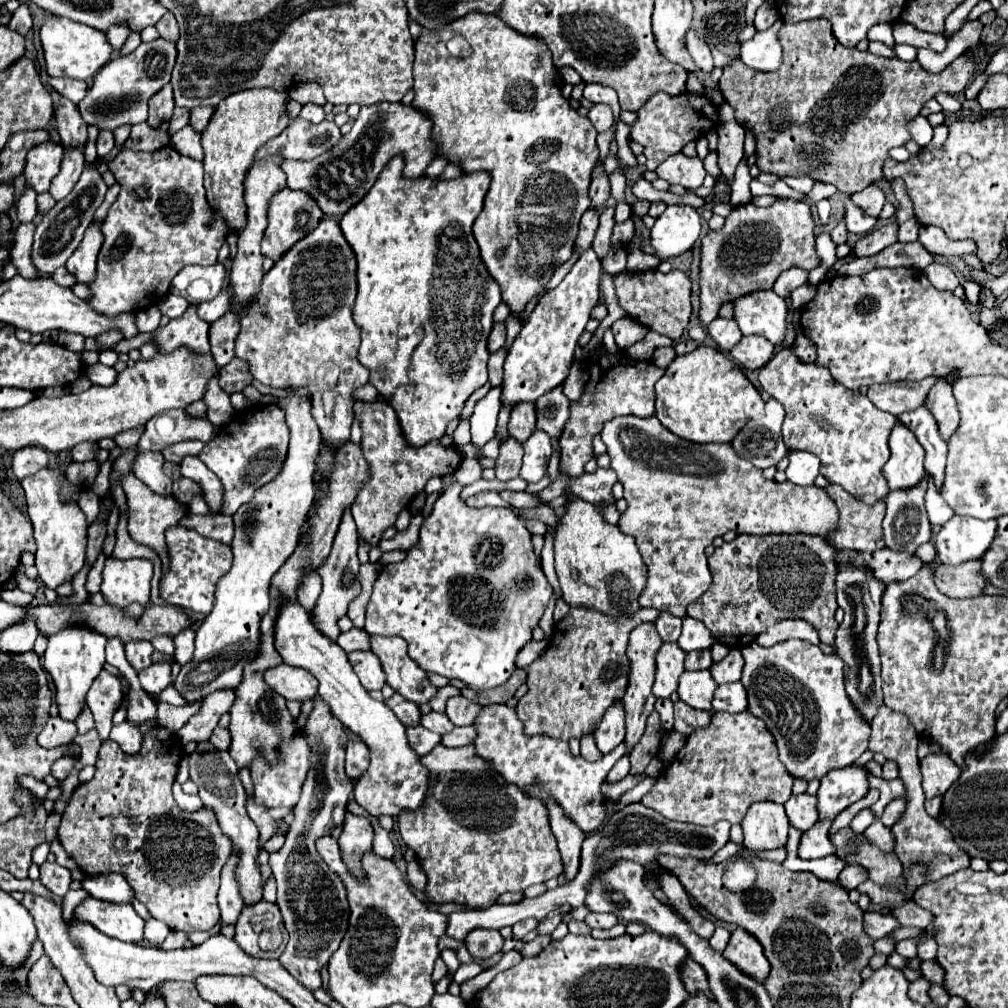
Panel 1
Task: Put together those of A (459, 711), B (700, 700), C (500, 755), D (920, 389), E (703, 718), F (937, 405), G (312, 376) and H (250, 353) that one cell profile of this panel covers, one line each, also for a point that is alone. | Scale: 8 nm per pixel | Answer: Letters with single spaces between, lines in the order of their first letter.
A
B
C
D
E
F
G H

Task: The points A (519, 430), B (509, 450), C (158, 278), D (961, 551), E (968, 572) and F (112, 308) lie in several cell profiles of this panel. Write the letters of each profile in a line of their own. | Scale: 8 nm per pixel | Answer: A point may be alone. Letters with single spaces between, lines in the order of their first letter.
A
B
C F
D
E

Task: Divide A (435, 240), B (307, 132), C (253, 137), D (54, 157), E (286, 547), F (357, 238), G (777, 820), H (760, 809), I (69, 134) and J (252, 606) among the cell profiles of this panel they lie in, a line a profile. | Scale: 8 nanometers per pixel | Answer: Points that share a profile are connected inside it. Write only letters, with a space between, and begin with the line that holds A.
A F
B
C
D
E J
G H
I

